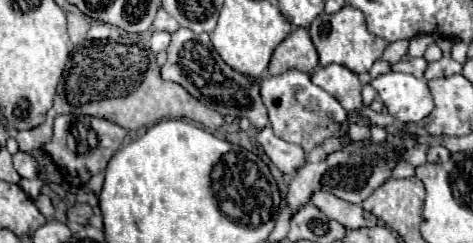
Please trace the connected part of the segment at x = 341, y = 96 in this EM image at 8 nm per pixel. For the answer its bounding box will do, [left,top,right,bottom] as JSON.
[312,65,362,111]

